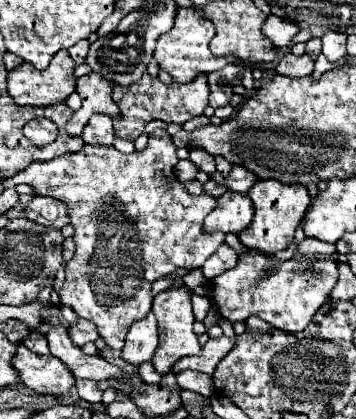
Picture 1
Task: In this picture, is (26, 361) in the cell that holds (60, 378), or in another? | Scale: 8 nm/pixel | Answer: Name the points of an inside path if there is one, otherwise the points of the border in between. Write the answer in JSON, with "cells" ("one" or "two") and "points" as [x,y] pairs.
{"cells":"one","points":[[35,376]]}

